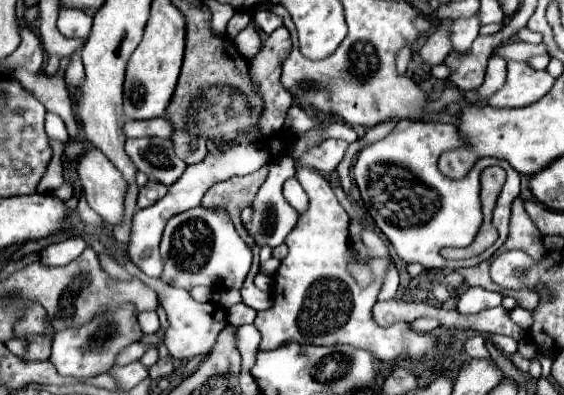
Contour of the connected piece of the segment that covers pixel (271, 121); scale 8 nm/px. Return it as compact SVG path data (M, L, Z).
M277 28L263 44L263 48L259 50L259 54L249 60L249 76L251 76L251 84L257 90L257 94L261 94L263 98L263 112L259 116L259 132L261 136L271 136L277 134L283 128L283 118L291 106L291 94L283 90L281 82L279 82L279 66L281 62L289 56L291 52L291 38L287 28Z

